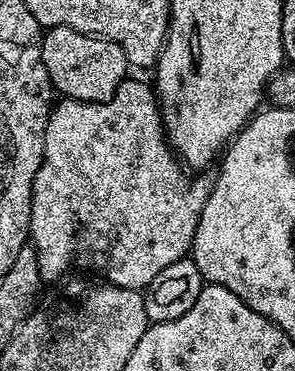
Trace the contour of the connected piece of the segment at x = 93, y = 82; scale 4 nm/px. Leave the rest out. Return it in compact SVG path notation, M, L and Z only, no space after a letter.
M51 27L42 34L41 56L54 92L84 103L106 103L130 70L125 51L115 45L115 41L101 39L98 35L84 35L66 27Z

